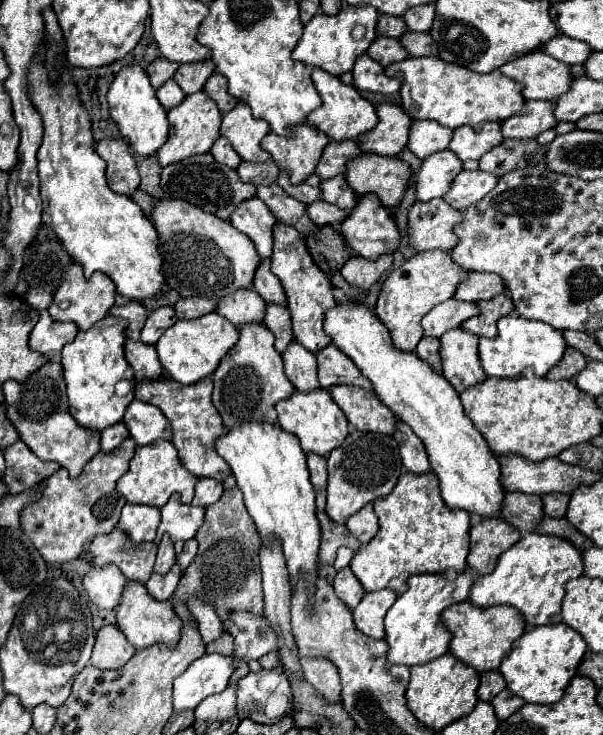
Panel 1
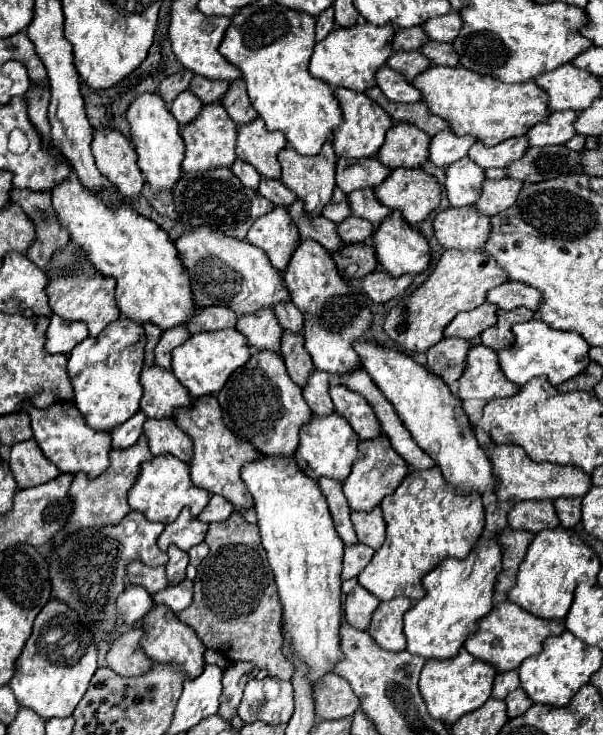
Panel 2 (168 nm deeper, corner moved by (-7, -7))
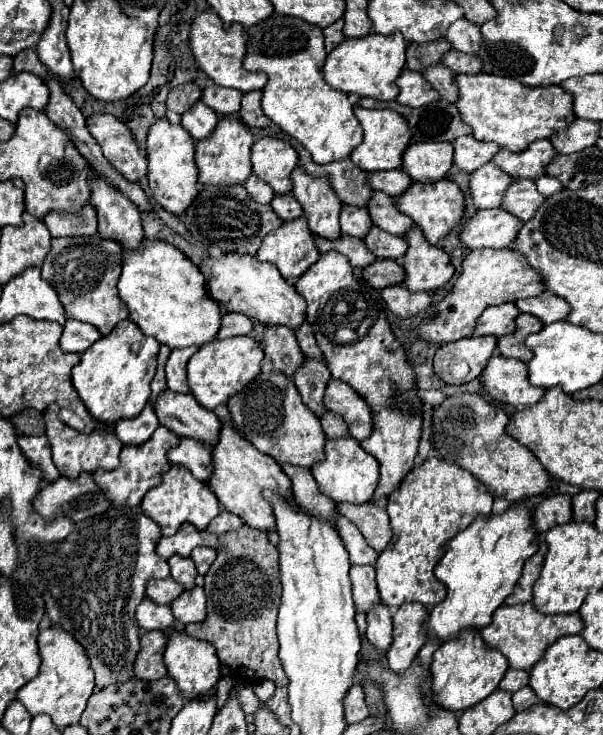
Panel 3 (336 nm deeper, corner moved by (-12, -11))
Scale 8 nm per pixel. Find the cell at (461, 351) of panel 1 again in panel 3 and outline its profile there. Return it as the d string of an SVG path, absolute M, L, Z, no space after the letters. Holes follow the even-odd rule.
M492 355L488 359L488 365L484 367L480 381L494 401L508 403L516 409L530 407L544 395L544 389L532 387L528 383L526 363L502 355Z

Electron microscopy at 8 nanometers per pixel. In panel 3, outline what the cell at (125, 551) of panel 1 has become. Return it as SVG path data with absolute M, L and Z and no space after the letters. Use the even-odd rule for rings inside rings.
M164 577L164 579L150 579L146 585L146 595L160 603L160 605L168 605L172 599L176 599L180 593L184 591L184 587L180 587L180 583L176 583L172 577Z

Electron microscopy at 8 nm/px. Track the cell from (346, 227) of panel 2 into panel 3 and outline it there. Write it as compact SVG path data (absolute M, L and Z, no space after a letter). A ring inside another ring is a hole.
M372 227L364 237L362 237L366 249L374 253L378 259L400 259L406 251L406 243L402 237L390 235L378 227Z

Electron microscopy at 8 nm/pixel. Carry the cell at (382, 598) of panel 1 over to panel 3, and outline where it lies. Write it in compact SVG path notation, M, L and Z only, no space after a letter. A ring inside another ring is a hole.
M402 603L394 615L394 633L392 645L386 651L386 661L392 671L406 671L408 663L422 649L422 621L426 619L428 609L420 603Z

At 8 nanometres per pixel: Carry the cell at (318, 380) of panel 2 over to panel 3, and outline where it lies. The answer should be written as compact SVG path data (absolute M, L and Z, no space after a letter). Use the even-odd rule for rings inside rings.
M326 411L322 417L320 417L320 423L322 423L322 429L326 433L326 437L346 437L348 435L348 427L344 423L344 419L332 411Z

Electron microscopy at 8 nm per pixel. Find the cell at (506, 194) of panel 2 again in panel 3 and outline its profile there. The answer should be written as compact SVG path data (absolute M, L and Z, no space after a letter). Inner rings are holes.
M518 179L518 181L512 181L512 185L506 189L502 199L502 209L518 217L520 221L528 221L542 201L544 201L544 195L536 191L536 185L532 179Z

